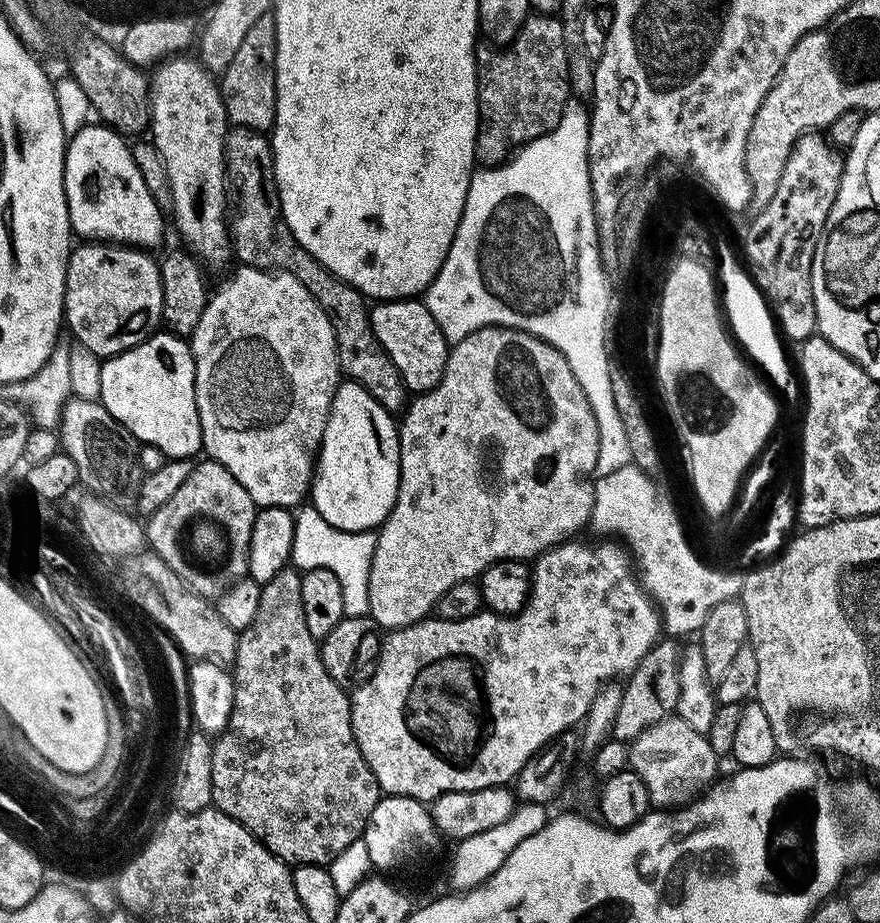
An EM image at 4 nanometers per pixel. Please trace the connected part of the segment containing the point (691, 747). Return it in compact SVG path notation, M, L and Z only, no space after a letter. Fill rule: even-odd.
M678 718L659 720L631 741L628 763L631 771L646 782L649 805L660 810L675 810L692 803L717 779L718 758L710 750L707 735L686 726Z

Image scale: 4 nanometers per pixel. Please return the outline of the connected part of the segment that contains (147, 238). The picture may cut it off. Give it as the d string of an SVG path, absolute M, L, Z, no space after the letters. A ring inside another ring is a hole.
M88 122L70 136L64 150L64 193L68 199L68 217L73 233L88 242L111 242L135 246L141 250L152 247L164 236L165 213L154 202L138 166L134 166L132 150L127 140L115 128L103 122Z

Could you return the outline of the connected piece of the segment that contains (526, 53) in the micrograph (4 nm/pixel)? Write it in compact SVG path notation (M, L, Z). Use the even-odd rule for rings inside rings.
M529 15L522 30L506 46L477 47L476 101L480 107L477 161L485 160L485 165L495 166L513 150L542 138L558 126L570 96L568 48L564 45L564 28L556 19L555 15Z

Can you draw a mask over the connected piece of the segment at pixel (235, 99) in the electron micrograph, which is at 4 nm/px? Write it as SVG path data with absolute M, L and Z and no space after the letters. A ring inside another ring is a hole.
M269 14L258 18L242 38L238 54L219 77L222 102L226 106L229 125L253 128L267 133L276 120L276 17Z

